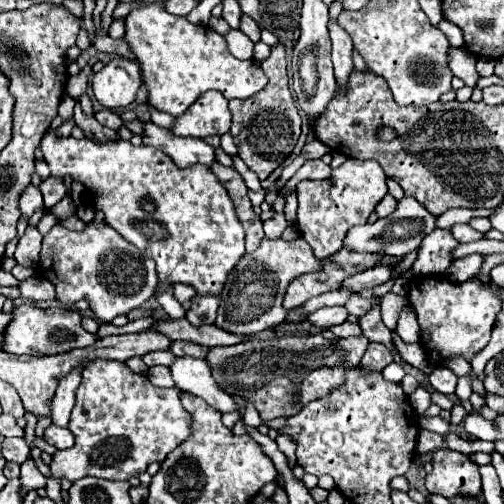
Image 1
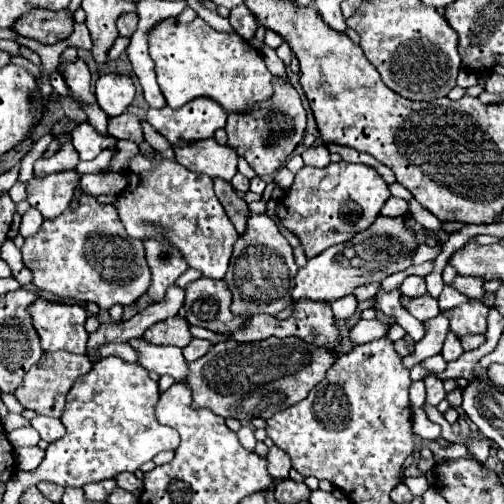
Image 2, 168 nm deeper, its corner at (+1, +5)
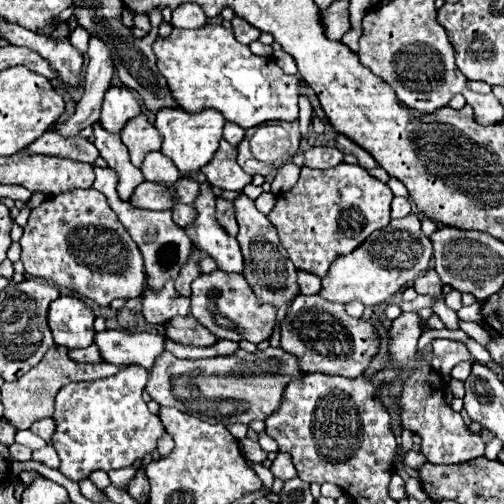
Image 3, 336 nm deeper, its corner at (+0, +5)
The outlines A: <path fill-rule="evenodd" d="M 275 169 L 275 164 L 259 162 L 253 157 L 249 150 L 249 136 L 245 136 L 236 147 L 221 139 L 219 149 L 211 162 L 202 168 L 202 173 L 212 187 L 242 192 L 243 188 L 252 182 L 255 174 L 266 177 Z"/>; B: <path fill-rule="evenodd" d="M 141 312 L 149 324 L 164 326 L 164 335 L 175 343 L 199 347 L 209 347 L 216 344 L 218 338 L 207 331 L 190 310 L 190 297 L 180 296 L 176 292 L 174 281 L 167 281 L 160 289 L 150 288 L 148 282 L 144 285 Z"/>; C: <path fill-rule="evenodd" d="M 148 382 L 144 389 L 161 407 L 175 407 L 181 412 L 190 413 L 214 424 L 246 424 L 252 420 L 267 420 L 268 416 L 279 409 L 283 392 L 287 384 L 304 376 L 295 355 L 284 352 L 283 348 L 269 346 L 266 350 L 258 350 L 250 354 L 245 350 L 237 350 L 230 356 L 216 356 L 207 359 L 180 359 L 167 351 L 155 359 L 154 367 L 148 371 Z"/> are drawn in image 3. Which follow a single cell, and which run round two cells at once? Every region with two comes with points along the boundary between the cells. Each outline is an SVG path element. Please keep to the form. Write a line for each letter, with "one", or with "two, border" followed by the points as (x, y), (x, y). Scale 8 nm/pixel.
A: two, border (237, 147), (237, 163), (252, 176)
B: two, border (190, 315), (177, 315), (164, 326)
C: one

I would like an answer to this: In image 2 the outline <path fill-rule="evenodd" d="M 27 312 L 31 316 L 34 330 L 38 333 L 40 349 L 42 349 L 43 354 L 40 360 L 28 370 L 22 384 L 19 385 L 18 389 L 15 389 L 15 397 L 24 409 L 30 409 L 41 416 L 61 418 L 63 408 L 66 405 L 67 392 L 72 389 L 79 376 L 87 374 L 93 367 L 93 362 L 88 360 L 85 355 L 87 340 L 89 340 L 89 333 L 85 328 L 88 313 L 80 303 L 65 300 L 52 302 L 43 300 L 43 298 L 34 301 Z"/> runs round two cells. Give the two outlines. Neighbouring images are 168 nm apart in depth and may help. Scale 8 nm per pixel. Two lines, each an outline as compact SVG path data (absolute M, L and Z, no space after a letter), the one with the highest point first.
M38 298L29 306L27 312L31 316L34 330L38 333L40 349L43 353L64 351L71 354L85 355L89 333L85 328L87 311L80 303L67 301L48 301Z
M64 351L43 353L40 360L28 370L22 384L15 389L15 397L24 409L30 409L41 416L61 418L67 392L72 389L78 377L90 372L92 367L93 362L86 355Z

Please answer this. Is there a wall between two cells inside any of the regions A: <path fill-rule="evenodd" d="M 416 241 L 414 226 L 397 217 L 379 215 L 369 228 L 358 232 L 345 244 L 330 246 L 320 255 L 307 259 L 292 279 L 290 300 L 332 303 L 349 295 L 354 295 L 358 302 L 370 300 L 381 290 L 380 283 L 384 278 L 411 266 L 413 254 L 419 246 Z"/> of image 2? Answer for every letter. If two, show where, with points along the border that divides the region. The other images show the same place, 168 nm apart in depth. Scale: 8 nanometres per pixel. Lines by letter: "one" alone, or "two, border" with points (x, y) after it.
A: two, border (380, 282), (370, 281), (362, 283), (352, 291), (353, 294)

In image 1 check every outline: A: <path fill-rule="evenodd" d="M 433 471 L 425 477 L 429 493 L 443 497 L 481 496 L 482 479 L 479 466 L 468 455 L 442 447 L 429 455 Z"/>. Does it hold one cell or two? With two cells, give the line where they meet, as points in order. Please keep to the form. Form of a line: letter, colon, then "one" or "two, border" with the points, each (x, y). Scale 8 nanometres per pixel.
A: one

